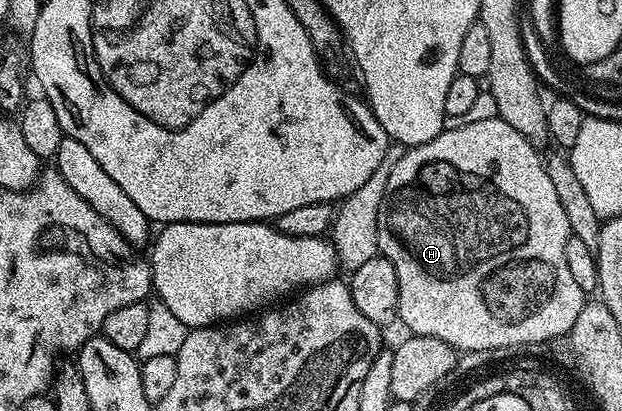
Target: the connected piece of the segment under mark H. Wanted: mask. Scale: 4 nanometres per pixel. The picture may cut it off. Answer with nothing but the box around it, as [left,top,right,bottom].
[377,114,587,354]

